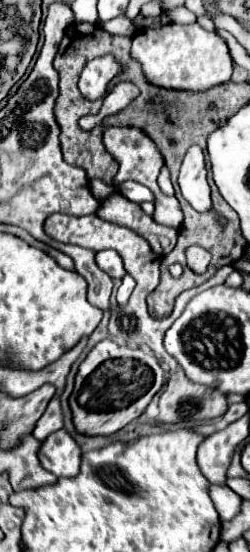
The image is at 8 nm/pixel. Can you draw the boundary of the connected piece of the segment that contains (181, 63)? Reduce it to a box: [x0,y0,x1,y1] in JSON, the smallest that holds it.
[131,24,233,90]

